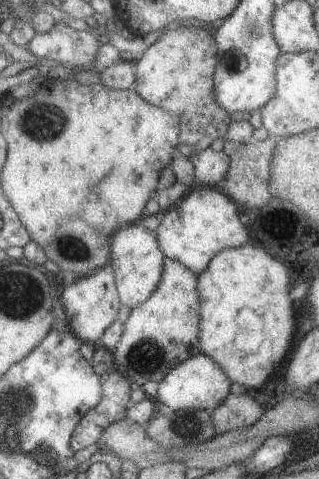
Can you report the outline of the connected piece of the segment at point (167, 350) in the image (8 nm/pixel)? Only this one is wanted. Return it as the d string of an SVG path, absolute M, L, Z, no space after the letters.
M165 258L163 264L162 280L156 290L140 306L134 307L128 320L123 324L124 330L120 342L112 352L117 366L124 368L123 374L130 379L136 387L142 387L148 380L162 382L162 379L177 364L184 362L200 353L199 350L199 322L201 317L200 293L198 290L198 277L187 266L174 259Z

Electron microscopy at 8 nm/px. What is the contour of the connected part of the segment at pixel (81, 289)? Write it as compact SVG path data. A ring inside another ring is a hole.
M108 262L101 269L79 277L77 281L64 288L60 294L60 302L68 318L66 326L73 334L79 340L99 346L99 338L118 319L118 310L123 305L117 291L111 263Z

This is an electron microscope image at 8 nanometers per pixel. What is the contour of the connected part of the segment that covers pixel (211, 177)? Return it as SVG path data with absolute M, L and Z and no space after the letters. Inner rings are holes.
M208 147L192 155L195 166L195 186L219 188L230 168L229 156L224 151L214 151Z

